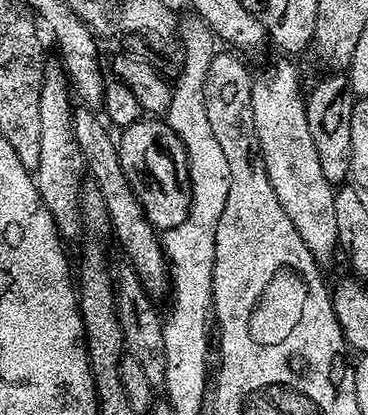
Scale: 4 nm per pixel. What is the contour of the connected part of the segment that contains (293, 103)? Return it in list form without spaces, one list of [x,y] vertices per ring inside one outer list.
[[[280,58],[273,68],[257,75],[252,82],[252,109],[254,130],[260,143],[260,157],[264,160],[270,186],[286,210],[286,218],[294,222],[298,238],[306,242],[306,250],[316,259],[317,265],[325,266],[338,252],[338,222],[334,219],[334,185],[322,174],[322,162],[314,151],[310,138],[310,126],[306,126],[305,99],[300,96],[300,84],[295,68]]]

